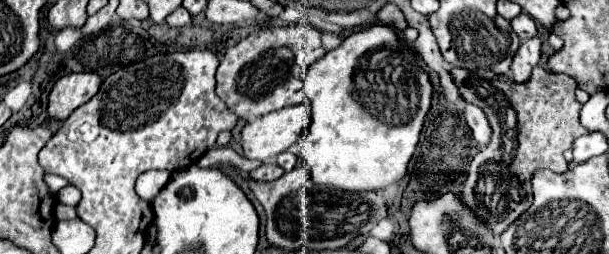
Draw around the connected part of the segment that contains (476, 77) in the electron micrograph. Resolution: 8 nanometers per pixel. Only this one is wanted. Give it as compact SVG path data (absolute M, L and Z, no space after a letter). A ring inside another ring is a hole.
M535 67L525 83L515 83L489 71L467 69L453 69L453 79L461 97L479 105L493 127L491 143L469 165L467 179L461 187L461 203L499 237L533 203L533 173L539 169L565 173L567 161L563 153L577 137L589 133L579 121L581 103L575 99L577 83L569 75L549 73L543 67Z

